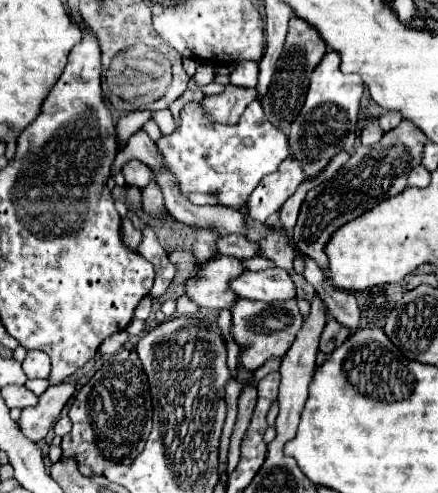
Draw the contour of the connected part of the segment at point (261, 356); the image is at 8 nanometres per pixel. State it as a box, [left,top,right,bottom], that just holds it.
[231,297,303,371]

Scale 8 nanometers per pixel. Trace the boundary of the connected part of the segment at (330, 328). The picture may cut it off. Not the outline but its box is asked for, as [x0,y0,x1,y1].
[319,319,349,355]

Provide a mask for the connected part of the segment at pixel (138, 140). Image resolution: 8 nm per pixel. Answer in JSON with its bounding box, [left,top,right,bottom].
[111,129,161,177]

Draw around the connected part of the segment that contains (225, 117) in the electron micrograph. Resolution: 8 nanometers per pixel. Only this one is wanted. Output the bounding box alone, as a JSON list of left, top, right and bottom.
[203,83,257,125]

